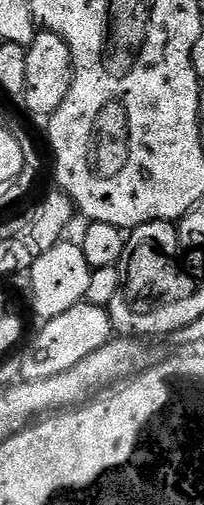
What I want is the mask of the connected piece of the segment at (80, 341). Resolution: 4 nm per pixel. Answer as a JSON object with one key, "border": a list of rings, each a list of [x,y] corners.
{"border":[[[80,302],[69,310],[58,312],[46,321],[48,324],[31,340],[31,345],[23,352],[23,376],[32,380],[53,378],[53,374],[61,374],[81,358],[89,358],[93,350],[101,350],[113,338],[111,314],[107,308],[96,304]]]}

